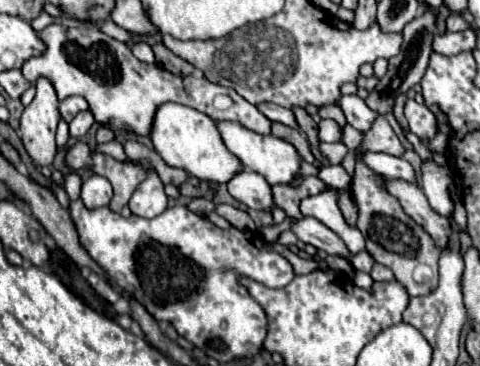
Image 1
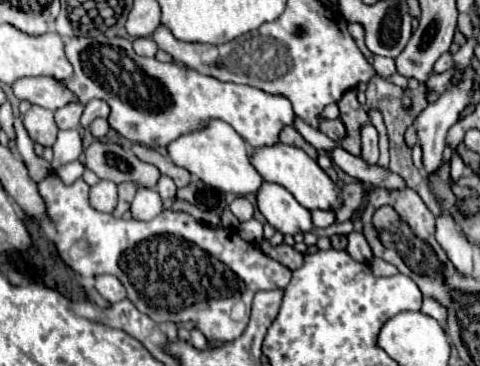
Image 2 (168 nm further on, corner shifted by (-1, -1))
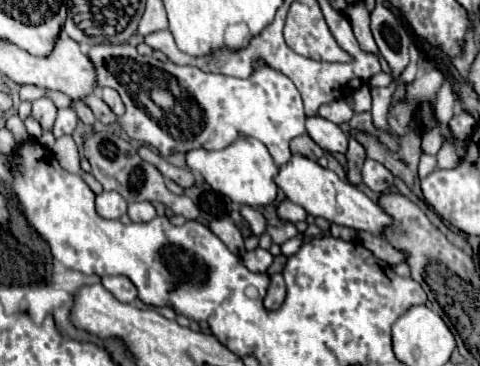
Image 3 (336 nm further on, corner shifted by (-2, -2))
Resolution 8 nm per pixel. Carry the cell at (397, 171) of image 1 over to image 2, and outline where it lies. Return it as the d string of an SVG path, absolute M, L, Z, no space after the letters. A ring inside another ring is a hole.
M296 119L294 127L302 133L302 137L306 137L306 141L310 141L310 145L314 145L316 149L322 149L322 151L330 151L330 145L336 145L330 137L326 137L322 131L318 129L312 129L308 127L302 119Z

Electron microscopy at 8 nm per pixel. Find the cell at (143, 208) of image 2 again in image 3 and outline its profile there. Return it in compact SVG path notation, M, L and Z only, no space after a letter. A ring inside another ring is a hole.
M133 202L129 204L129 218L133 222L149 222L155 218L155 208L151 202Z

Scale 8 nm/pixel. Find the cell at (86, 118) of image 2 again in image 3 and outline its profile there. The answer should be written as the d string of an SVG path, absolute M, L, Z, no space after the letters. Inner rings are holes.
M103 88L101 90L101 98L103 98L103 102L107 102L107 106L113 110L113 114L123 114L123 102L121 102L121 98L119 98L119 94L115 92L115 90L111 90L111 88Z

